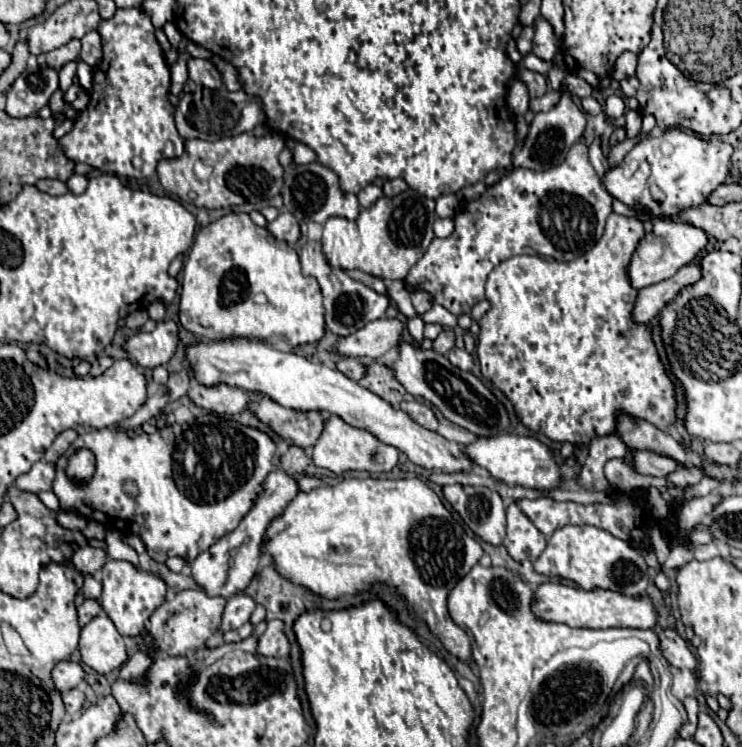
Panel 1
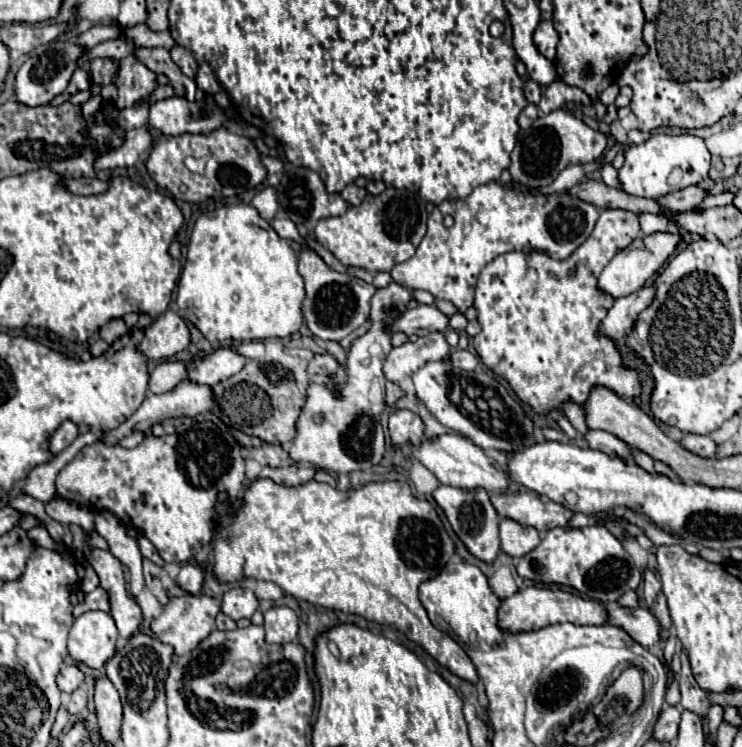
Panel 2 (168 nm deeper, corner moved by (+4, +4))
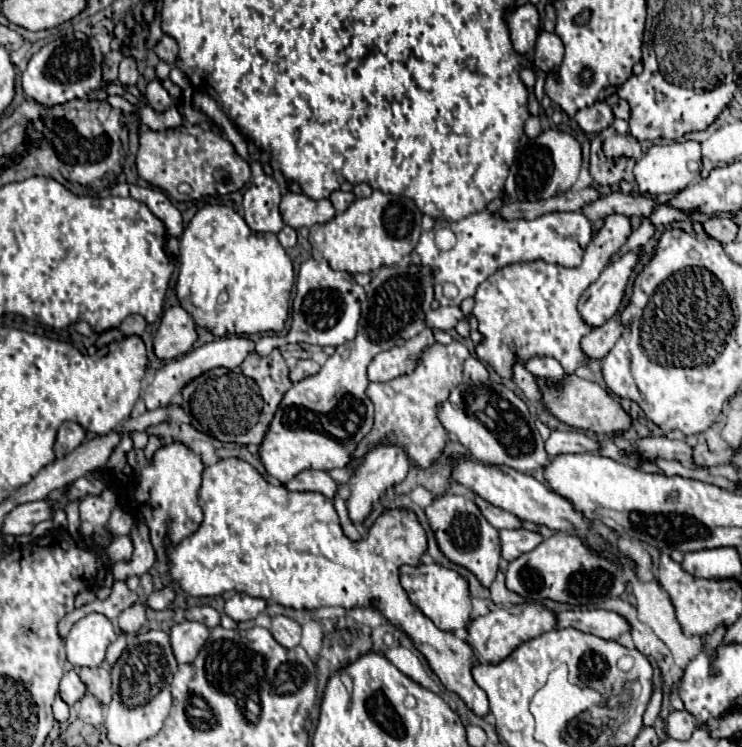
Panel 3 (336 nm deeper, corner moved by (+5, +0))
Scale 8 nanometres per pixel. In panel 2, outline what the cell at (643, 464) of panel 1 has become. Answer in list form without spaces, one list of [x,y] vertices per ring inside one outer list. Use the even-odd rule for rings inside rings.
[[[589,430],[587,434],[583,434],[583,440],[587,442],[589,448],[593,450],[601,450],[605,454],[611,454],[615,458],[627,458],[627,462],[631,462],[631,448],[619,440],[617,436],[603,432],[603,430]]]

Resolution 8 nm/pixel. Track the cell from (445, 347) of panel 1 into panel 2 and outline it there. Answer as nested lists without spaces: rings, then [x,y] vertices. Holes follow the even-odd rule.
[[[441,332],[419,336],[415,342],[405,342],[403,346],[395,346],[387,354],[383,362],[383,374],[391,382],[405,382],[415,374],[415,370],[419,370],[427,362],[443,360],[449,354],[449,350],[451,346],[447,344]]]

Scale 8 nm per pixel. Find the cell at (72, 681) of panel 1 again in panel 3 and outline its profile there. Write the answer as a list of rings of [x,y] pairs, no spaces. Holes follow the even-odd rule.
[[[74,670],[66,672],[64,678],[62,678],[62,682],[60,682],[60,698],[62,698],[68,706],[72,706],[72,704],[78,702],[84,694],[86,694],[86,686],[84,686],[84,682],[78,678],[78,674],[76,674]]]

